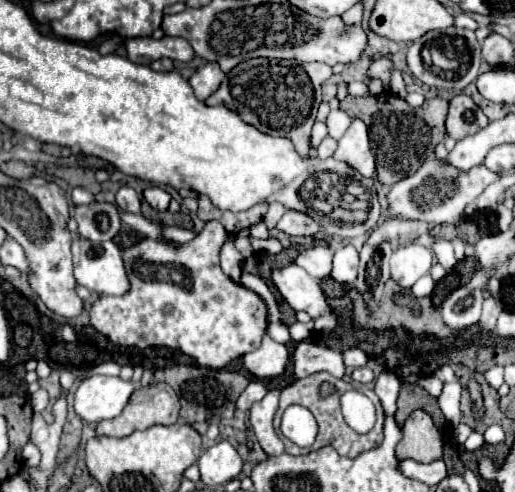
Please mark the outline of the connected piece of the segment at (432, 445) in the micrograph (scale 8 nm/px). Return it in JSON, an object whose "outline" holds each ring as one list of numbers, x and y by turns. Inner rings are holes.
{"outline":[[415,410,407,418,403,426,403,440,397,444,395,456,397,460,411,458,421,464,435,462,443,456,441,434,427,412]]}

